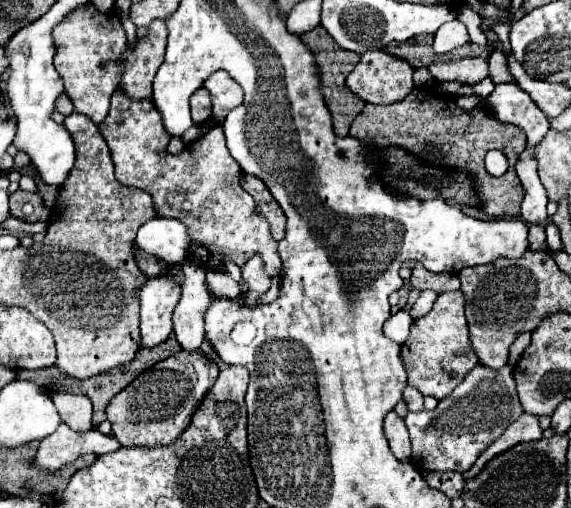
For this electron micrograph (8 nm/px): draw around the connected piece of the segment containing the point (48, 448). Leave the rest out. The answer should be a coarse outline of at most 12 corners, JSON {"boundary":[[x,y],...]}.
{"boundary":[[66,423],[40,441],[36,469],[56,473],[84,453],[106,455],[122,445],[98,429]]}

